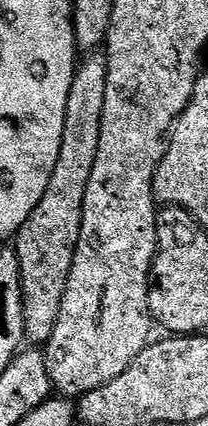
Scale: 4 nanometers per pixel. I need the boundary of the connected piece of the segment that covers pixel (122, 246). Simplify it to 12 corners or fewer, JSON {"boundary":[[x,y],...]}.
{"boundary":[[189,101],[103,103],[43,349],[80,399],[150,344],[153,176]]}

